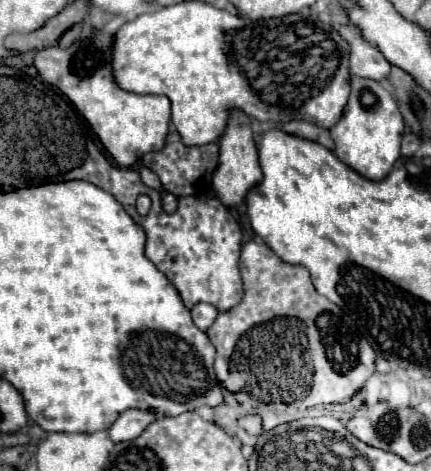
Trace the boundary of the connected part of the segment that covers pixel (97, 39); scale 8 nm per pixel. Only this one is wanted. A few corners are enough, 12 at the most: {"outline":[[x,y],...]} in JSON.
{"outline":[[94,33],[34,57],[130,167],[164,147],[166,95],[116,85],[114,35]]}

